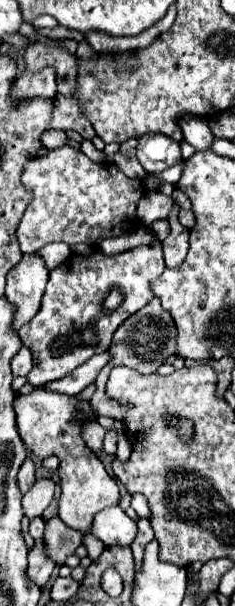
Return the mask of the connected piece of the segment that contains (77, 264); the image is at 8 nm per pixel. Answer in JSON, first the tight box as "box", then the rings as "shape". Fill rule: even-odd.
{"box":[19,241,165,387],"shape":[[[159,241],[141,245],[117,255],[93,253],[89,257],[73,255],[63,265],[49,273],[49,283],[41,301],[39,313],[19,329],[19,337],[33,353],[33,369],[27,375],[29,383],[41,387],[49,381],[63,379],[73,369],[83,365],[91,355],[109,349],[115,329],[135,311],[145,307],[153,299],[151,281],[165,271],[163,249]],[[111,291],[119,291],[121,303],[115,309],[105,305]],[[73,333],[81,335],[81,343],[73,339]]]}

